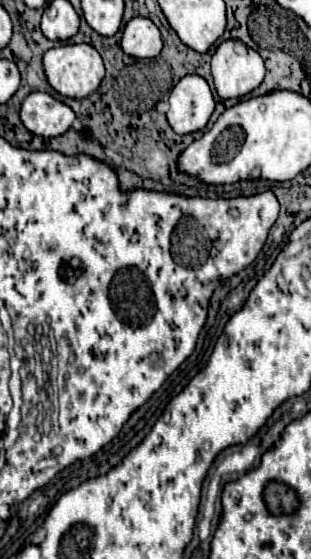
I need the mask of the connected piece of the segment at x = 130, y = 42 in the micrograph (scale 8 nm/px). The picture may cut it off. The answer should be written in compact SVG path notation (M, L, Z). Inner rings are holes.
M132 18L120 42L122 50L134 58L156 58L162 50L162 36L150 18Z

